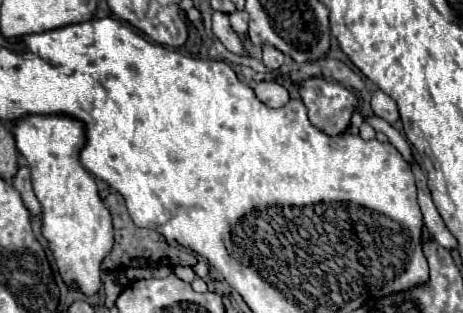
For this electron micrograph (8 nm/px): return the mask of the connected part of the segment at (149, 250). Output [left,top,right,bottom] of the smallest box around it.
[103,193,195,271]

